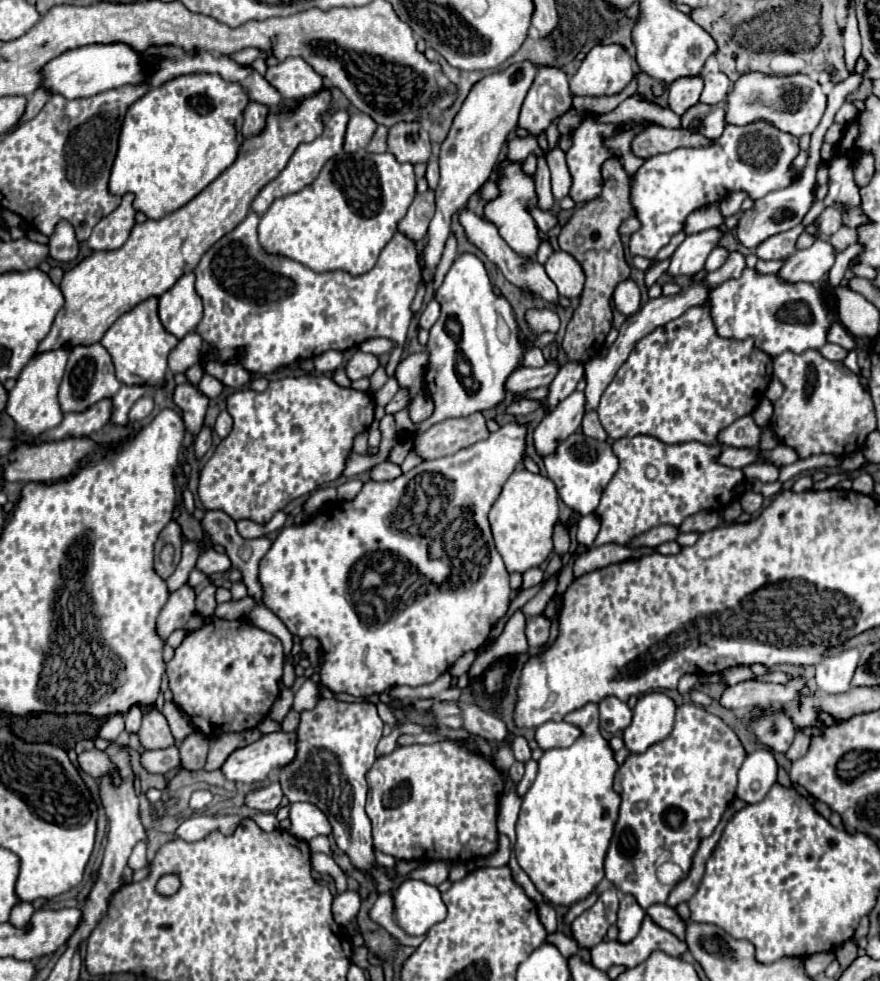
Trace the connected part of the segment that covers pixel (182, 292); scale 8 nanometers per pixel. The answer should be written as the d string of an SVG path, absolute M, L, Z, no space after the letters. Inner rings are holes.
M185 273L159 297L159 317L169 333L181 339L203 317L203 303L195 291L195 273Z

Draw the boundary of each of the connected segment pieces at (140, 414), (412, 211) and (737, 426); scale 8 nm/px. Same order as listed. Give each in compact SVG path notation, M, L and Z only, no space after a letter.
M145 395L145 397L141 397L133 407L131 407L131 411L129 411L129 421L141 421L141 419L145 419L149 413L153 411L153 397L151 395Z
M427 189L423 195L415 197L407 215L399 221L397 231L407 235L411 241L423 239L423 235L427 233L429 221L433 219L433 213L435 213L435 195L433 191Z
M749 415L749 417L737 419L729 429L723 429L719 441L723 445L729 445L729 447L749 447L749 449L755 449L755 447L759 447L761 435L763 435L763 429L757 427L753 417Z

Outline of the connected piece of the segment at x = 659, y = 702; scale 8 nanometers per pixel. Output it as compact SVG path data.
M651 691L639 697L633 709L633 721L623 731L625 747L631 753L643 753L649 745L665 739L673 729L673 715L677 705L671 697Z

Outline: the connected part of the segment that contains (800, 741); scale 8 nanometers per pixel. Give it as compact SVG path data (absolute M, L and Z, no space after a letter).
M797 731L795 739L793 739L793 743L791 743L791 747L789 747L789 751L785 755L787 755L787 759L795 761L795 759L799 759L799 757L803 757L807 753L807 747L809 747L809 735Z

